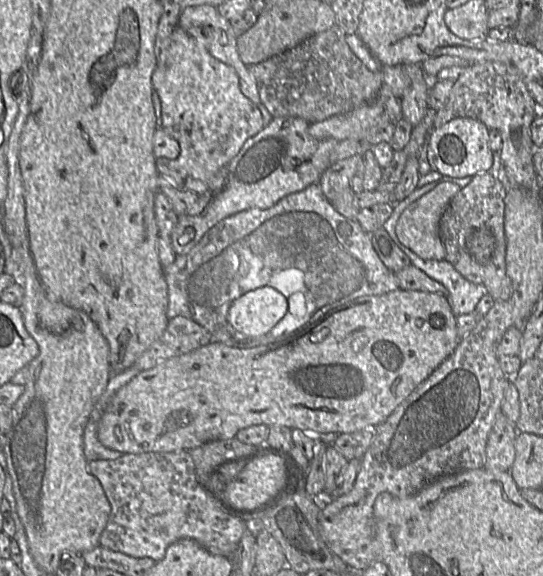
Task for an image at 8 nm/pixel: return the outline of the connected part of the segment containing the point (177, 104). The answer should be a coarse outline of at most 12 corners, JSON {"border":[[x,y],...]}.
{"border":[[180,26],[152,75],[179,145],[159,176],[205,193],[273,119]]}

